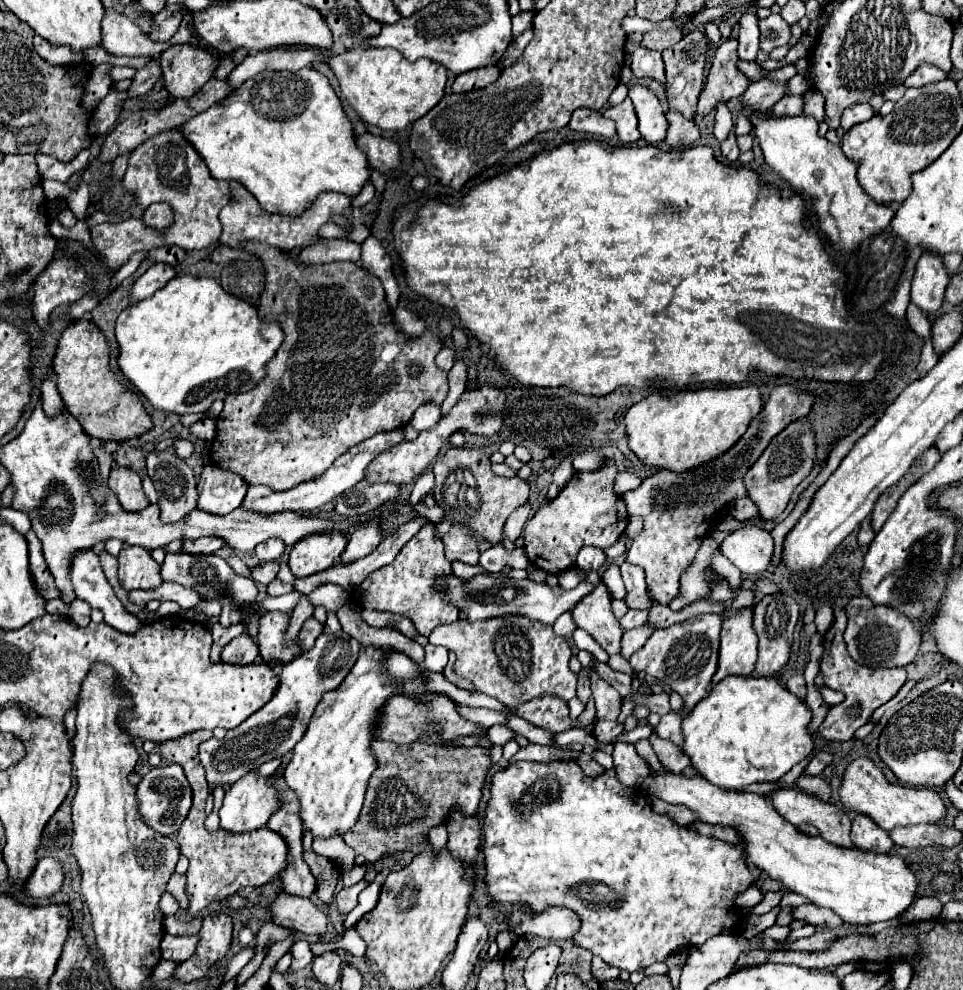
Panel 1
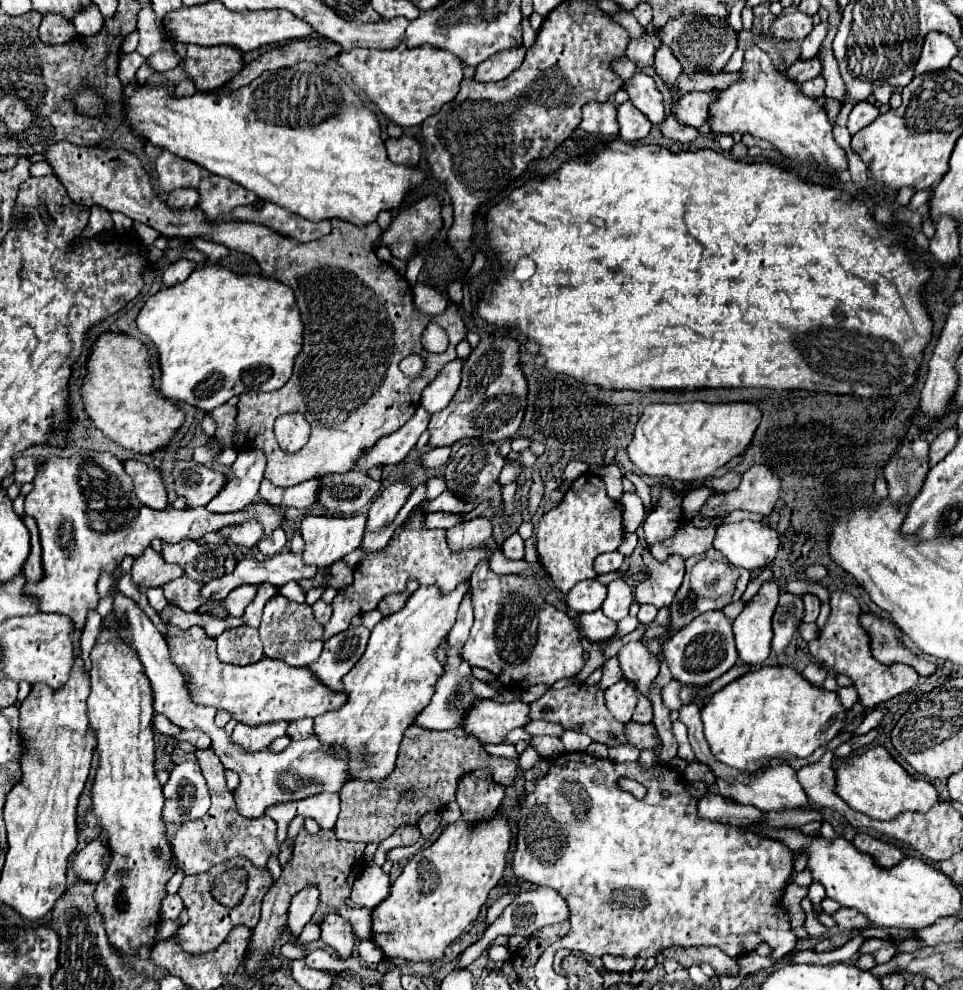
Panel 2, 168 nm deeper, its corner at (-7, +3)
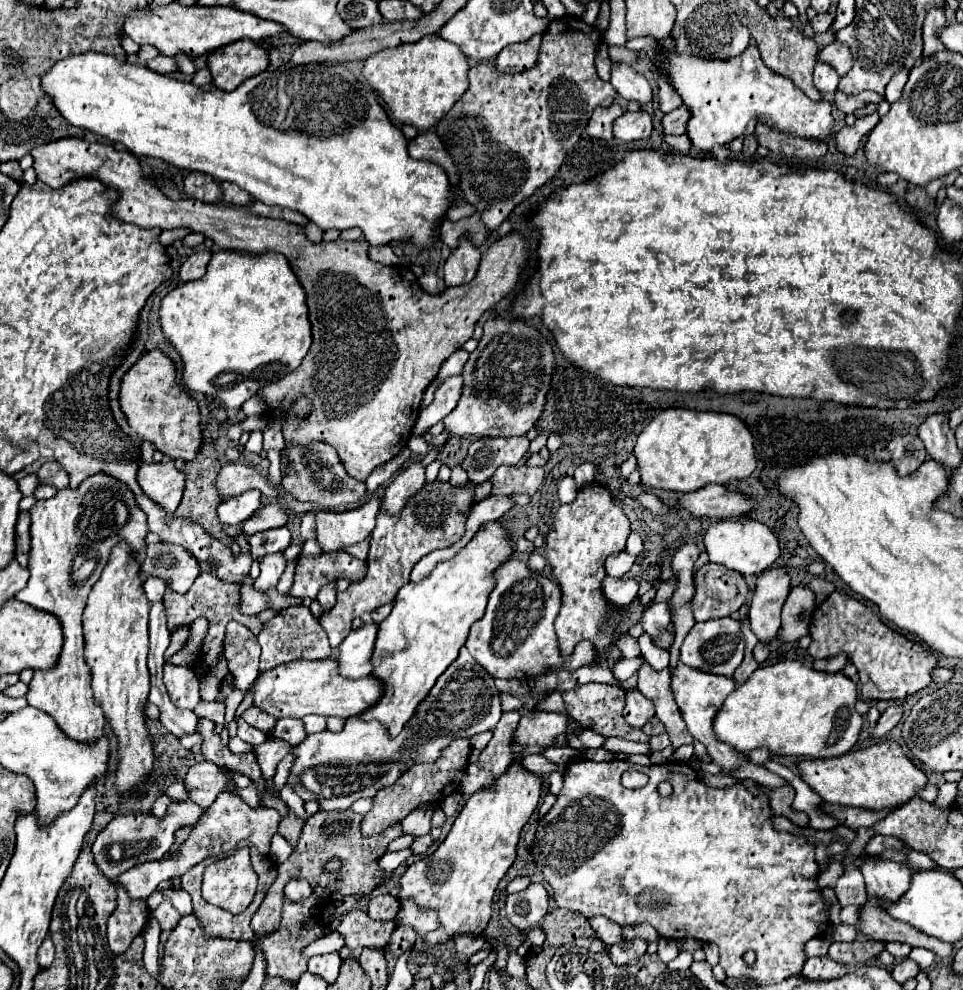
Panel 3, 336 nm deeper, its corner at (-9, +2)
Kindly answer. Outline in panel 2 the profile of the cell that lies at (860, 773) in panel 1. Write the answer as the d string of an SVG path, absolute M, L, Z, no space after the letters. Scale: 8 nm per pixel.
M880 745L866 749L860 755L850 755L846 761L834 767L834 773L836 773L834 793L842 797L854 811L860 811L872 819L886 821L886 819L894 819L904 811L926 813L926 809L930 809L938 801L936 787L932 787L924 779L920 781L908 775L904 767L894 761L888 749Z

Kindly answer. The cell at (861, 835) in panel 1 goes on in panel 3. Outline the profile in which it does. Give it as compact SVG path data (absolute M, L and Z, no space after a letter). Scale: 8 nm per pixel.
M864 854L860 872L866 880L866 890L870 898L884 896L888 900L896 900L910 888L912 870L902 862L882 860Z

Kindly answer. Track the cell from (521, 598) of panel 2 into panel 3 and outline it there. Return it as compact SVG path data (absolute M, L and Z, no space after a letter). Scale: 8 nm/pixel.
M508 560L494 574L496 586L490 594L486 612L472 624L466 648L474 660L494 678L532 680L556 670L578 670L600 662L592 642L578 644L572 656L562 656L554 620L560 612L560 588L546 576L532 572L522 560Z

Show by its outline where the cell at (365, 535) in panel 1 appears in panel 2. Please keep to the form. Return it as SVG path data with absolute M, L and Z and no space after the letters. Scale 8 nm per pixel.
M396 481L388 485L370 505L366 531L378 531L384 525L392 523L396 513L402 509L406 499L410 497L410 493L412 493L412 487L406 481Z

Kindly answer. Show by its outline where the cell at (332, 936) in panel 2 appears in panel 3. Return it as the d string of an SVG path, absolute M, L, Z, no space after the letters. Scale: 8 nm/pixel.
M350 910L342 922L338 924L336 932L344 938L346 946L350 950L374 946L374 948L386 948L388 938L392 930L396 928L396 922L376 922L368 918L366 912L362 910Z

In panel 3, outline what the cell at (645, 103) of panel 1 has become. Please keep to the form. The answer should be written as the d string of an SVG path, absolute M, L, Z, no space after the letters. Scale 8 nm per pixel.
M614 64L612 66L610 84L626 100L636 100L642 106L652 102L652 88L650 88L648 80L626 64Z

